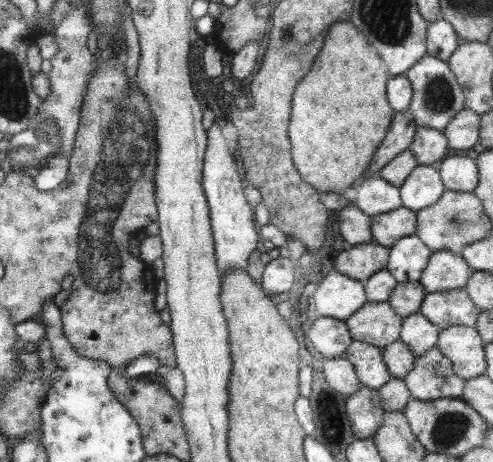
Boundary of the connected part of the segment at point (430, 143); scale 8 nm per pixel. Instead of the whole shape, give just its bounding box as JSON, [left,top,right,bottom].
[410,127,448,166]

